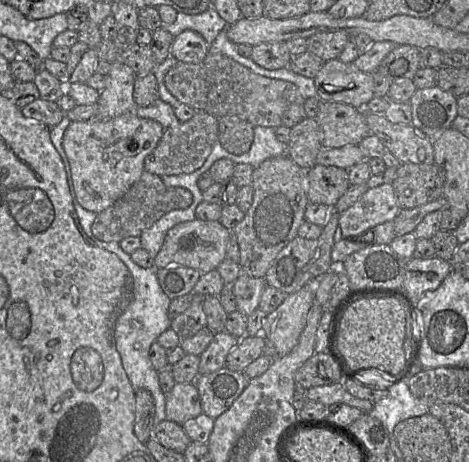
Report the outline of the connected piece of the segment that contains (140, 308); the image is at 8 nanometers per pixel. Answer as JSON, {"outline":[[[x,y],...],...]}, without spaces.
{"outline":[[[76,197],[73,198],[73,204],[78,215],[79,222],[85,233],[98,247],[117,255],[130,271],[133,285],[133,298],[115,323],[115,345],[120,354],[123,368],[135,393],[137,390],[147,390],[153,397],[155,405],[155,422],[163,421],[166,419],[166,399],[159,384],[158,371],[153,367],[150,361],[149,349],[157,340],[159,335],[170,328],[171,320],[168,316],[168,307],[171,300],[161,289],[155,269],[141,268],[132,260],[129,254],[122,250],[118,242],[104,242],[96,239],[91,232],[91,226],[97,214],[82,207],[78,203]]]}

